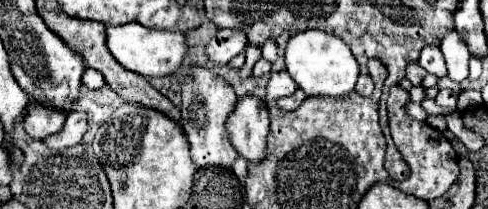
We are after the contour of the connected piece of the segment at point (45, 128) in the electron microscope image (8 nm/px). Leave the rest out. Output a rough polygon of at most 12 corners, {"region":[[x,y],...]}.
{"region":[[33,104],[23,120],[35,140],[61,132],[65,112]]}

